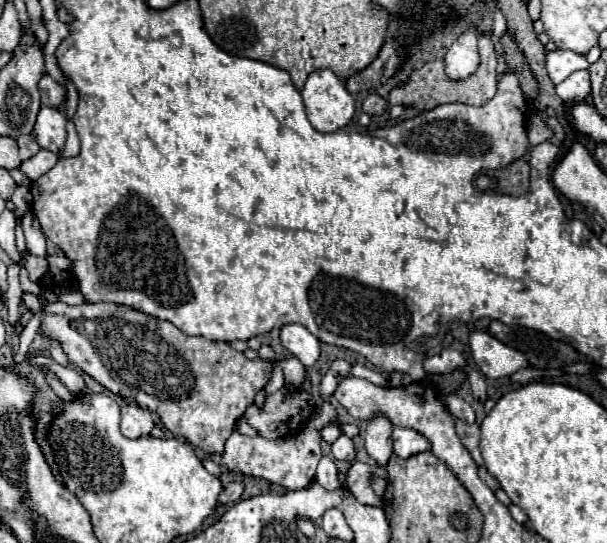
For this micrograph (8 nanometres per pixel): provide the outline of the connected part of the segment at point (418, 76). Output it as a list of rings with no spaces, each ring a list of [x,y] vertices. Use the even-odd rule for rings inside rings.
[[[492,31],[490,33],[482,33],[478,37],[478,49],[480,49],[480,67],[474,75],[470,75],[466,81],[450,81],[444,73],[444,61],[432,61],[426,63],[424,67],[420,67],[418,71],[414,71],[410,75],[410,79],[400,85],[394,87],[390,91],[390,105],[408,105],[408,107],[416,107],[416,109],[434,109],[438,105],[444,103],[486,103],[494,91],[496,91],[496,51],[494,51],[494,41],[492,41]]]

